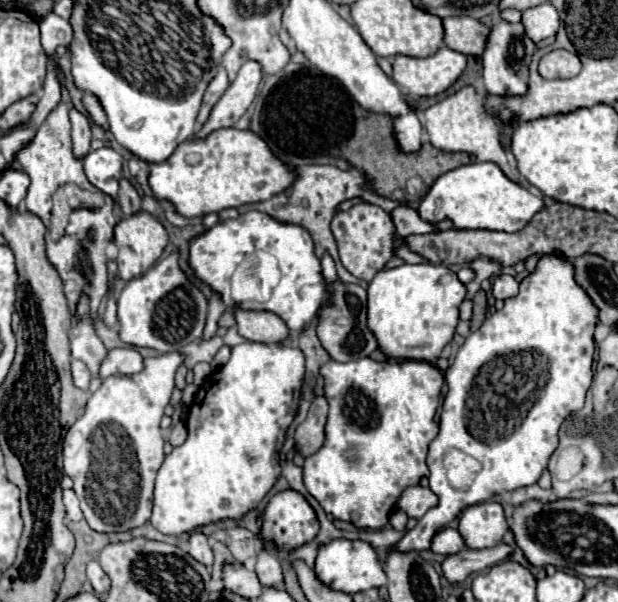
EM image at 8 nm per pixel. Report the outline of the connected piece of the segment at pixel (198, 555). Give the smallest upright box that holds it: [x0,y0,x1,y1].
[190,532,214,566]

